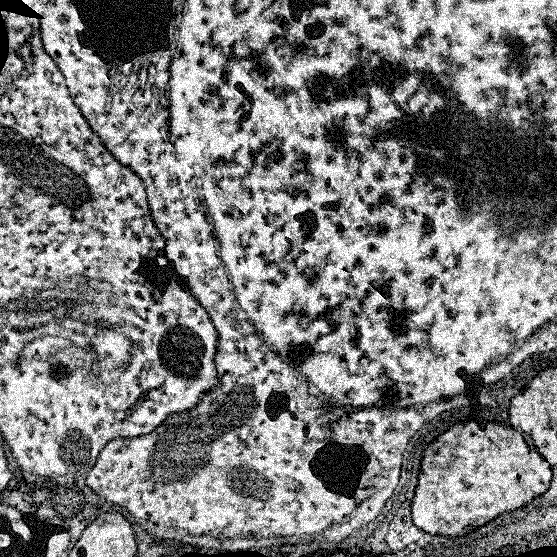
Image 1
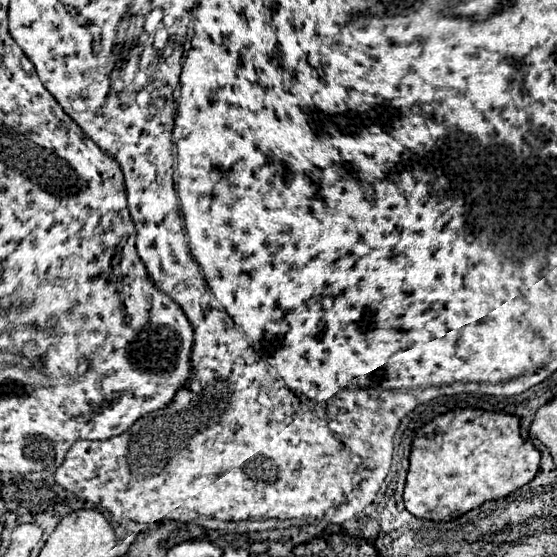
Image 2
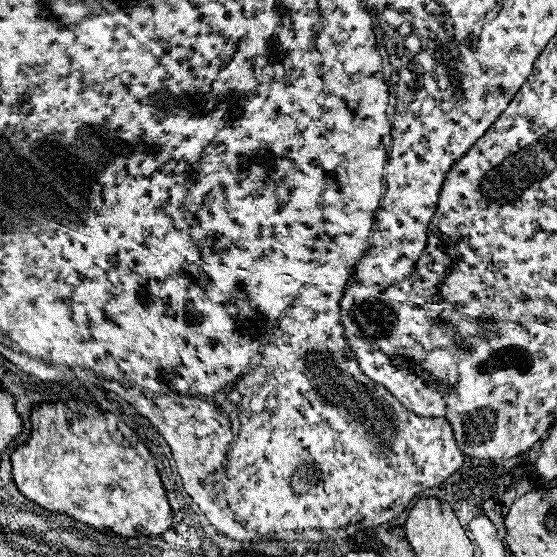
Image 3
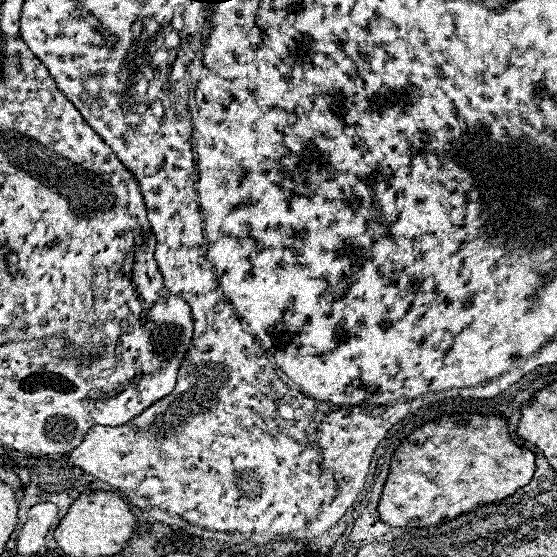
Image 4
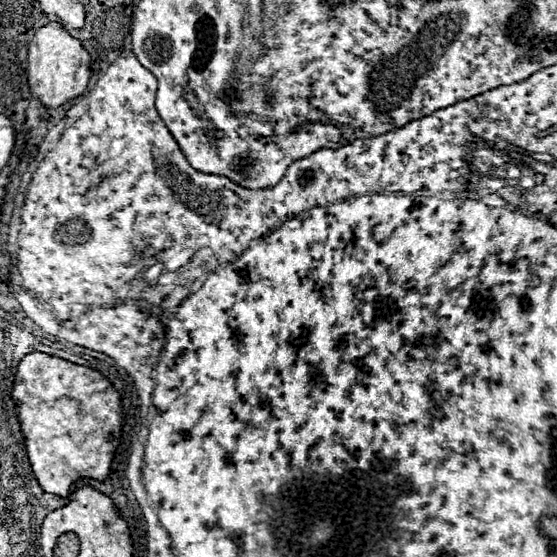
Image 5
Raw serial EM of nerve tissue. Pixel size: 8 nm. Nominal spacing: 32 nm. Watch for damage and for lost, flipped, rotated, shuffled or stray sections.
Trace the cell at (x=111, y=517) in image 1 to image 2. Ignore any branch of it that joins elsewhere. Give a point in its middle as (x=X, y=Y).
(x=80, y=548)

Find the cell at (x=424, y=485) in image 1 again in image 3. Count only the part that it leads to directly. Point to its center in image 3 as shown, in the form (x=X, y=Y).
(x=90, y=466)

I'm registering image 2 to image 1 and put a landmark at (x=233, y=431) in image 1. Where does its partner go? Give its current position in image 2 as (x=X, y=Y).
(x=215, y=427)

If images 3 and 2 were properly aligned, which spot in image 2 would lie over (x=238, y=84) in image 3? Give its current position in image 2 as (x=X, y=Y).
(x=311, y=100)

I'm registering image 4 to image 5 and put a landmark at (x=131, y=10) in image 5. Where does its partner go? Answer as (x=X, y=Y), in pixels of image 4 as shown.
(x=29, y=456)

